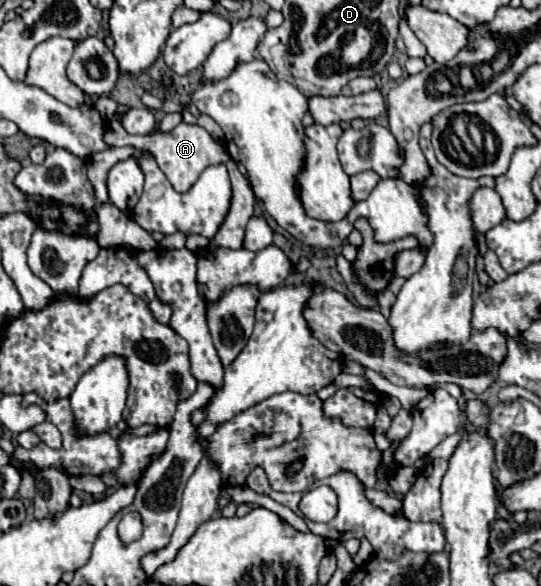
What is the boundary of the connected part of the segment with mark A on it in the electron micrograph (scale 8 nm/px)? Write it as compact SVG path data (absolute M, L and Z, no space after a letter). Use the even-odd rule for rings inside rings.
M112 119L108 121L106 129L104 129L104 141L110 147L132 146L135 149L150 151L158 163L158 167L164 171L164 175L168 177L168 181L172 183L172 187L178 193L186 193L196 179L200 177L200 173L210 167L210 165L218 165L218 163L226 164L230 159L230 155L226 153L225 145L216 143L208 131L204 131L200 125L188 125L188 123L178 123L170 133L154 133L154 135L136 136L128 134L122 125Z

